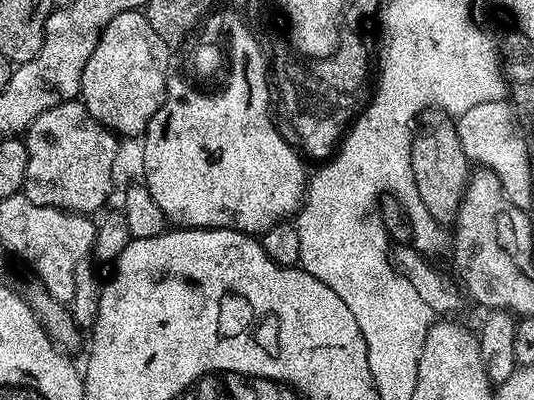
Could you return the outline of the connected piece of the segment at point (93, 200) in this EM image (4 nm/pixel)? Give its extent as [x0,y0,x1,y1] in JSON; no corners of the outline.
[22,100,119,215]

